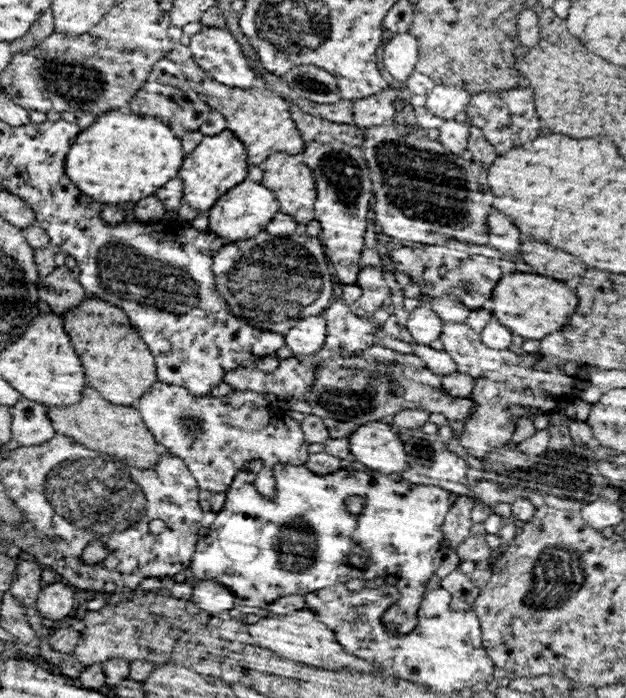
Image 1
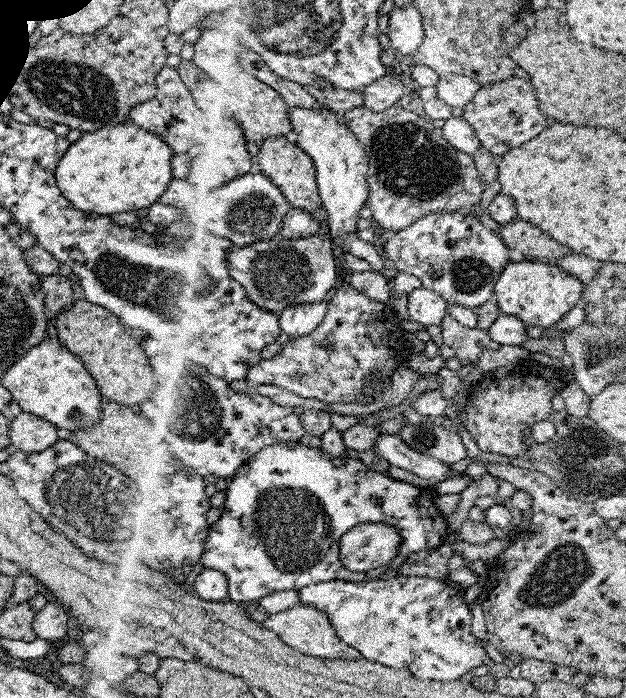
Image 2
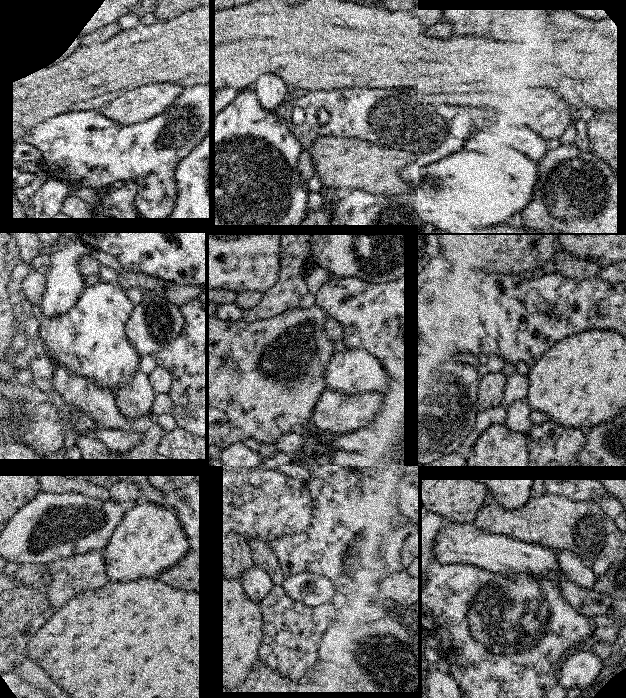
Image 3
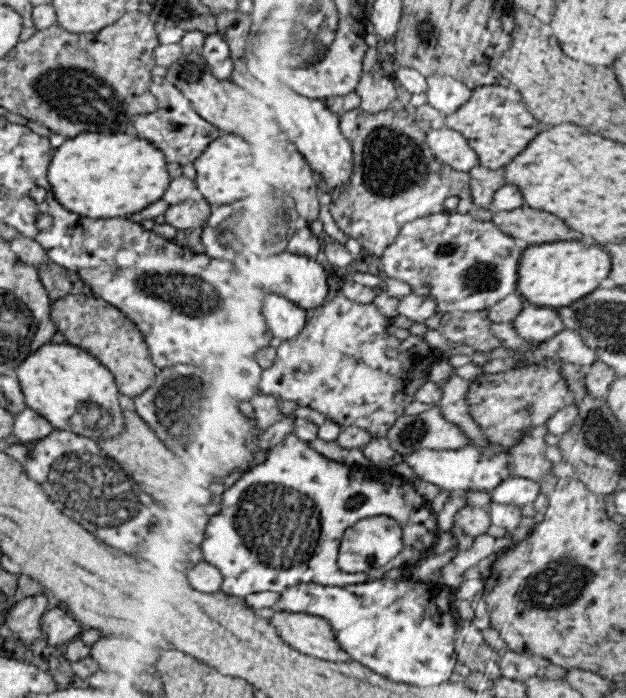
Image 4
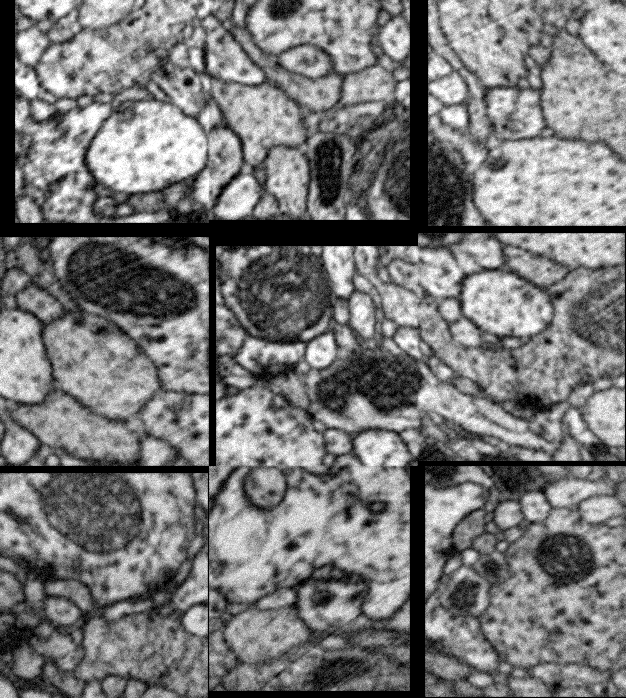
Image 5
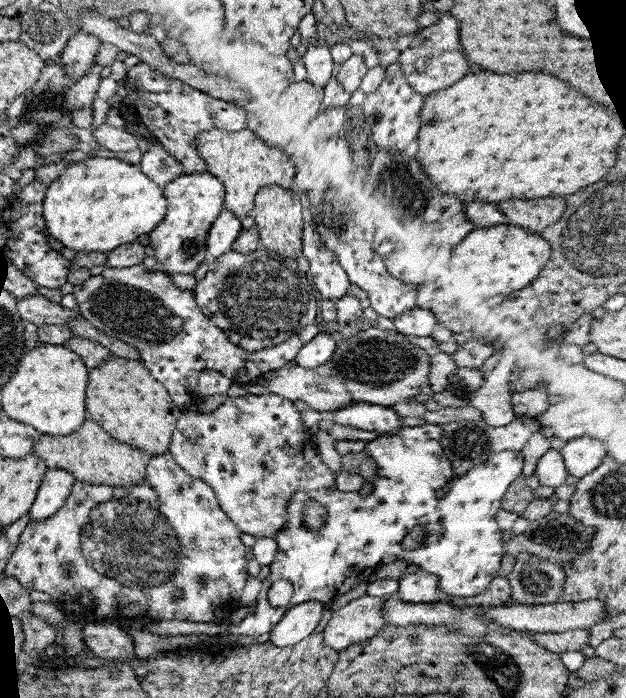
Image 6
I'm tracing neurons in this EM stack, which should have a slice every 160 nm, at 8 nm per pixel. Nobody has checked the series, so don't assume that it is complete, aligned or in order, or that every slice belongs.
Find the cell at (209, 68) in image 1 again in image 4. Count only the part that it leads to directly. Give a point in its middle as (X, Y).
(216, 53)

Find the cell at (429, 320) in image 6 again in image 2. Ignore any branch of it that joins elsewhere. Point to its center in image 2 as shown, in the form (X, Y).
(426, 306)

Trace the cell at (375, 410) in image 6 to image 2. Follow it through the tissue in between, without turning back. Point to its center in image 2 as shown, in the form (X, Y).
(390, 446)

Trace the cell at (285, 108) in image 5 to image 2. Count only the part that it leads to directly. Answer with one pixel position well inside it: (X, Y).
(261, 114)

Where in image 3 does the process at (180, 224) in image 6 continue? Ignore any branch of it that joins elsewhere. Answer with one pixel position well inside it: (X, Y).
(502, 457)

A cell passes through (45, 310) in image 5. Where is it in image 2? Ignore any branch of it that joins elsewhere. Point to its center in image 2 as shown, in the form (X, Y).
(57, 294)

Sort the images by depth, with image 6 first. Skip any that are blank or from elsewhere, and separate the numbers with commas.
6, 5, 1, 2, 4, 3

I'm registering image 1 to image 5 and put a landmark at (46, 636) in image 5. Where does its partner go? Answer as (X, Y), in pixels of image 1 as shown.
(36, 615)

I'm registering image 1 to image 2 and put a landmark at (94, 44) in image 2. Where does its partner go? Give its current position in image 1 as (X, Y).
(96, 35)

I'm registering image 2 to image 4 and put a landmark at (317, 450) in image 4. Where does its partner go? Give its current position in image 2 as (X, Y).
(326, 445)

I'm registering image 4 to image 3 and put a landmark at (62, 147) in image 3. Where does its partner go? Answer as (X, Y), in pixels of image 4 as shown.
(416, 647)

